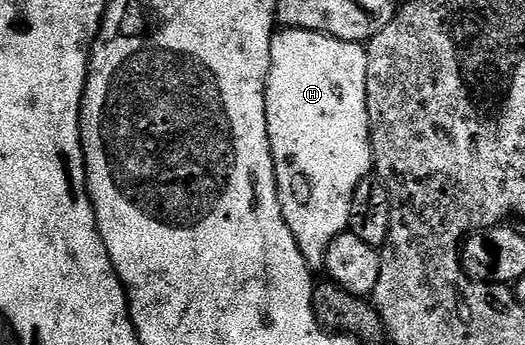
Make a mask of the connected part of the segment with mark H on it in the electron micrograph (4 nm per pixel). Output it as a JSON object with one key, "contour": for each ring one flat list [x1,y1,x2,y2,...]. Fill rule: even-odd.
{"contour":[[280,29,270,45,270,73,266,89,266,125,276,170,276,188,280,194,282,217,302,249,308,266,324,267,328,246,348,231,350,201,354,189,373,170,372,142,366,109,367,50,361,44,347,43,322,33]]}

